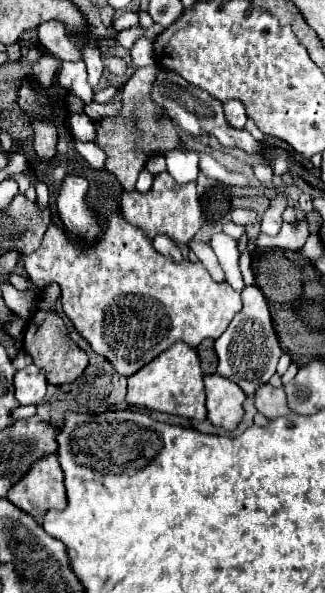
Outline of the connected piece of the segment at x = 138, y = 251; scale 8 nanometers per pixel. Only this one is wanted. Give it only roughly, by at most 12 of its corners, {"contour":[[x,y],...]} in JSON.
{"contour":[[118,212],[94,246],[52,222],[36,286],[132,376],[242,308],[200,262],[158,254]]}

